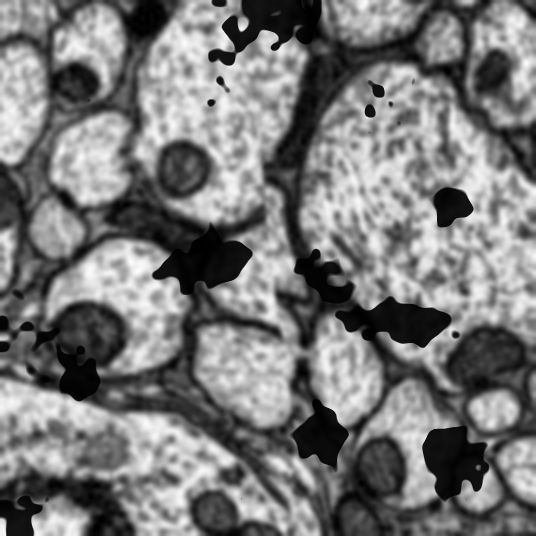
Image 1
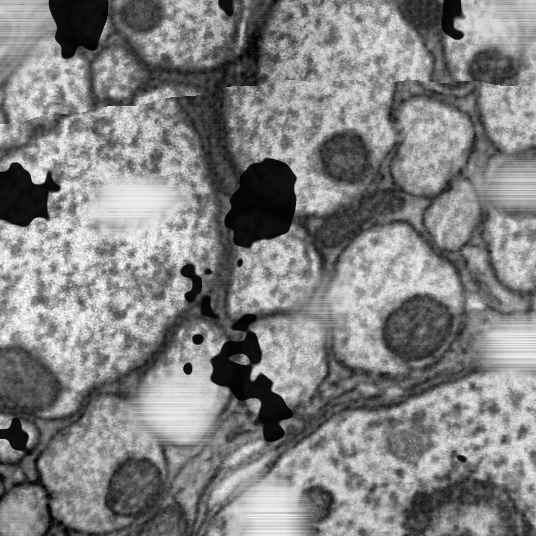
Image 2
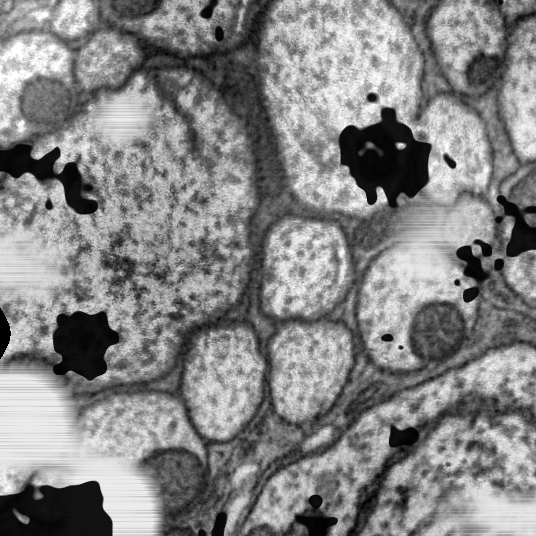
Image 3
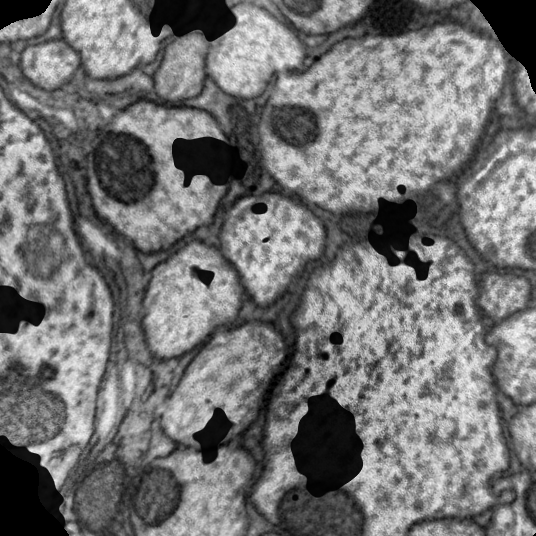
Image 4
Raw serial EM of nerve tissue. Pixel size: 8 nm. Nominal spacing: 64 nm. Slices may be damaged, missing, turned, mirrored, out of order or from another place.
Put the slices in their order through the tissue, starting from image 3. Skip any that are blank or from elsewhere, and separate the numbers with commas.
3, 1, 2, 4

